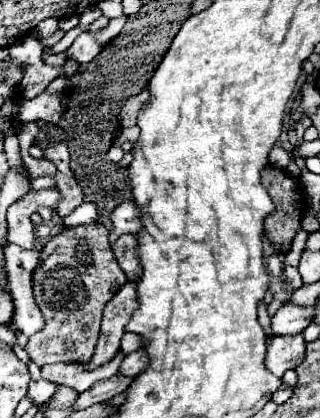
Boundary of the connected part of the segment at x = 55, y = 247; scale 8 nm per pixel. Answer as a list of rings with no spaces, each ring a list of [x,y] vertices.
[[[91,222],[85,226],[67,228],[67,232],[53,236],[41,250],[39,266],[33,270],[33,298],[45,318],[45,328],[29,338],[25,350],[37,366],[51,362],[87,362],[95,350],[99,338],[99,326],[103,316],[103,306],[111,300],[111,294],[123,286],[127,280],[125,272],[119,268],[111,248],[109,230],[101,222]]]

